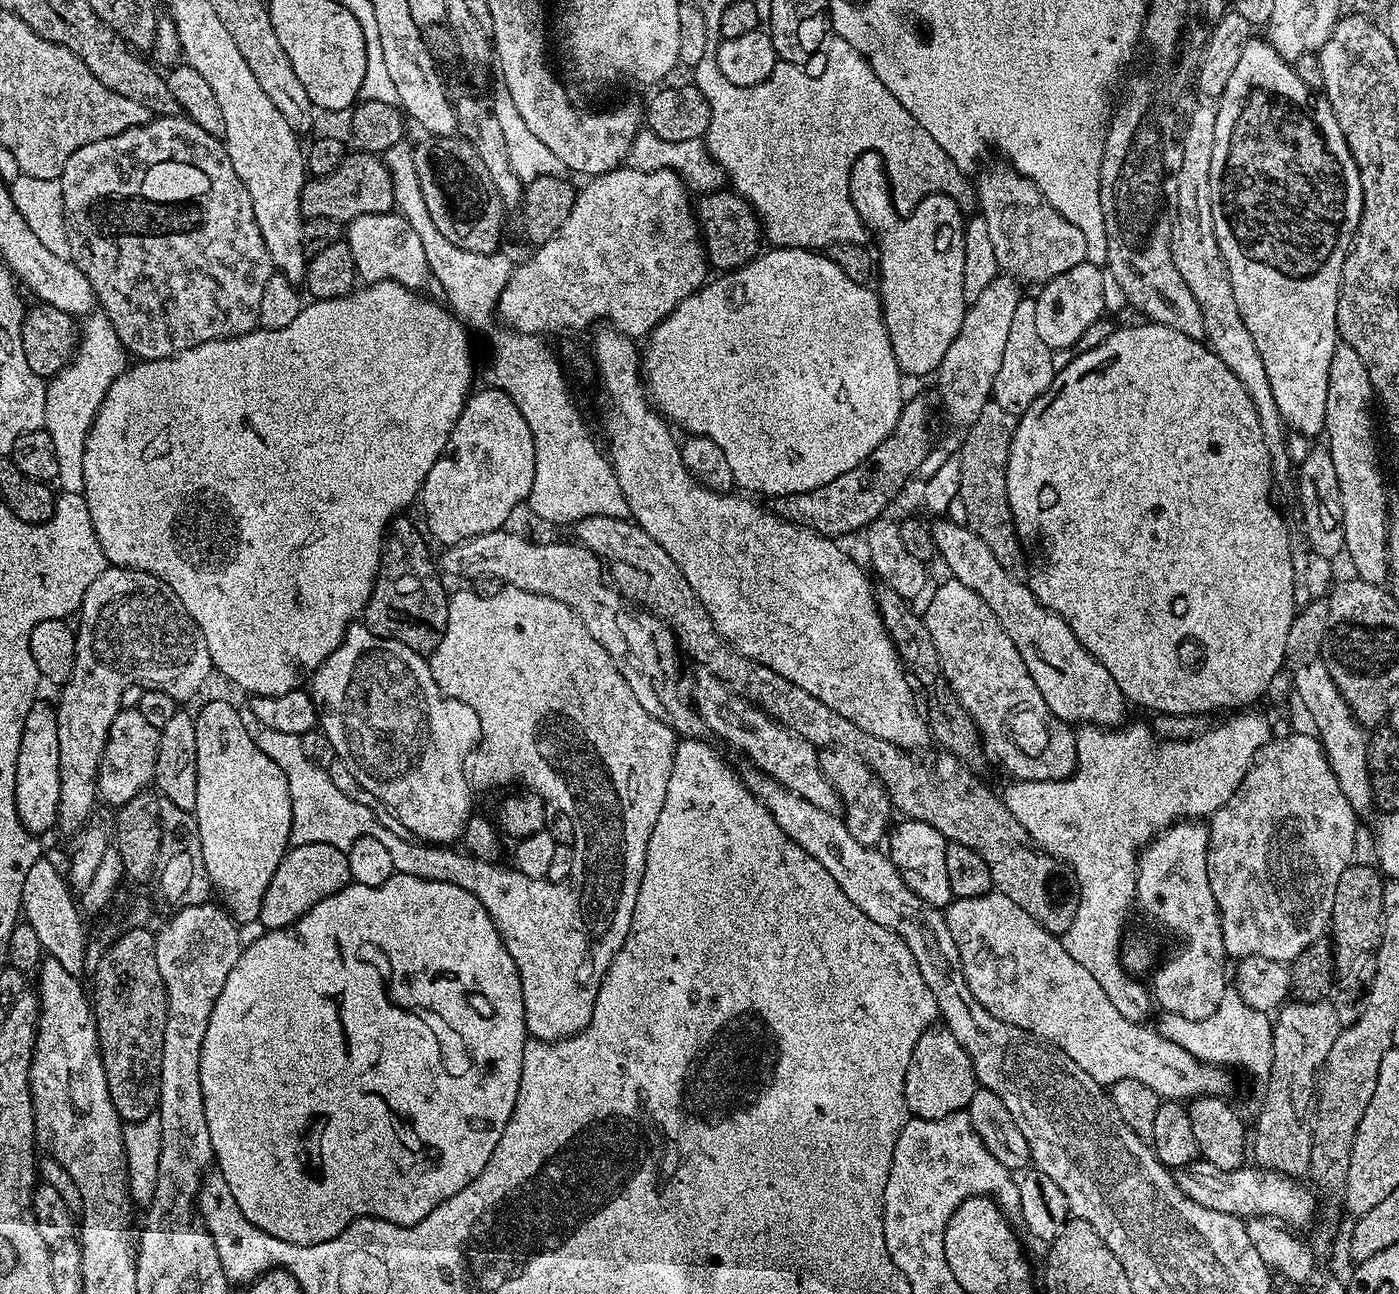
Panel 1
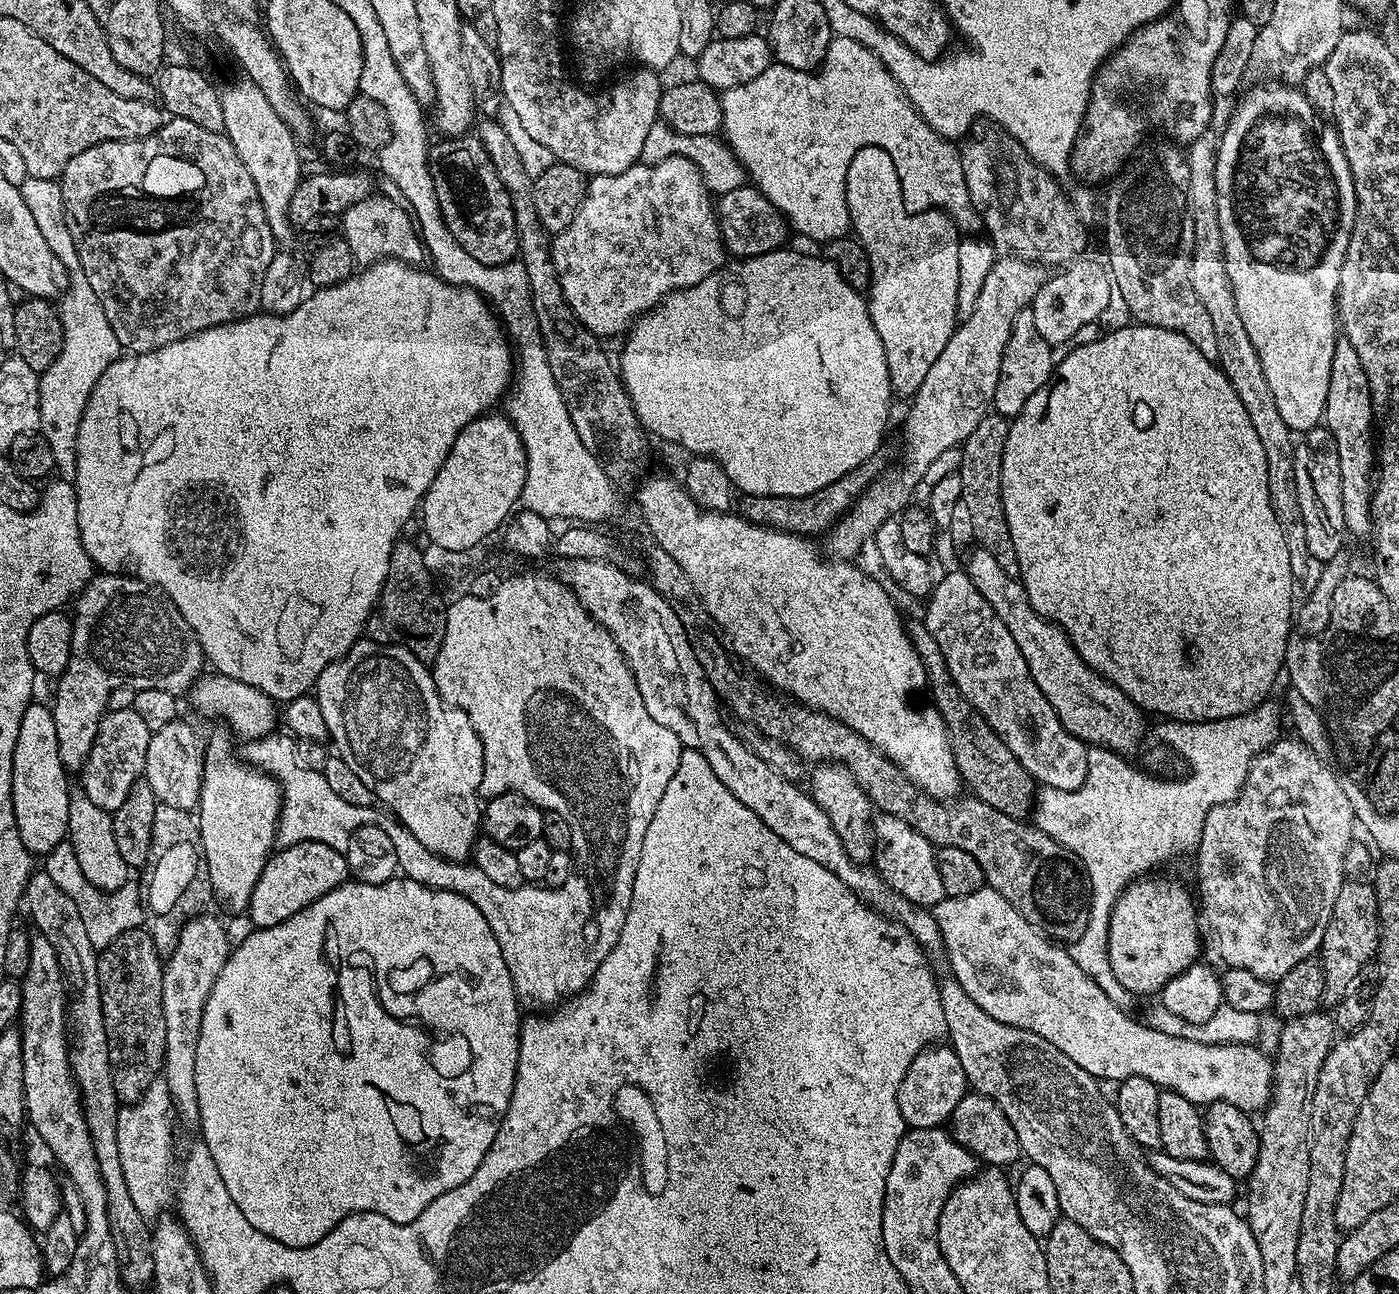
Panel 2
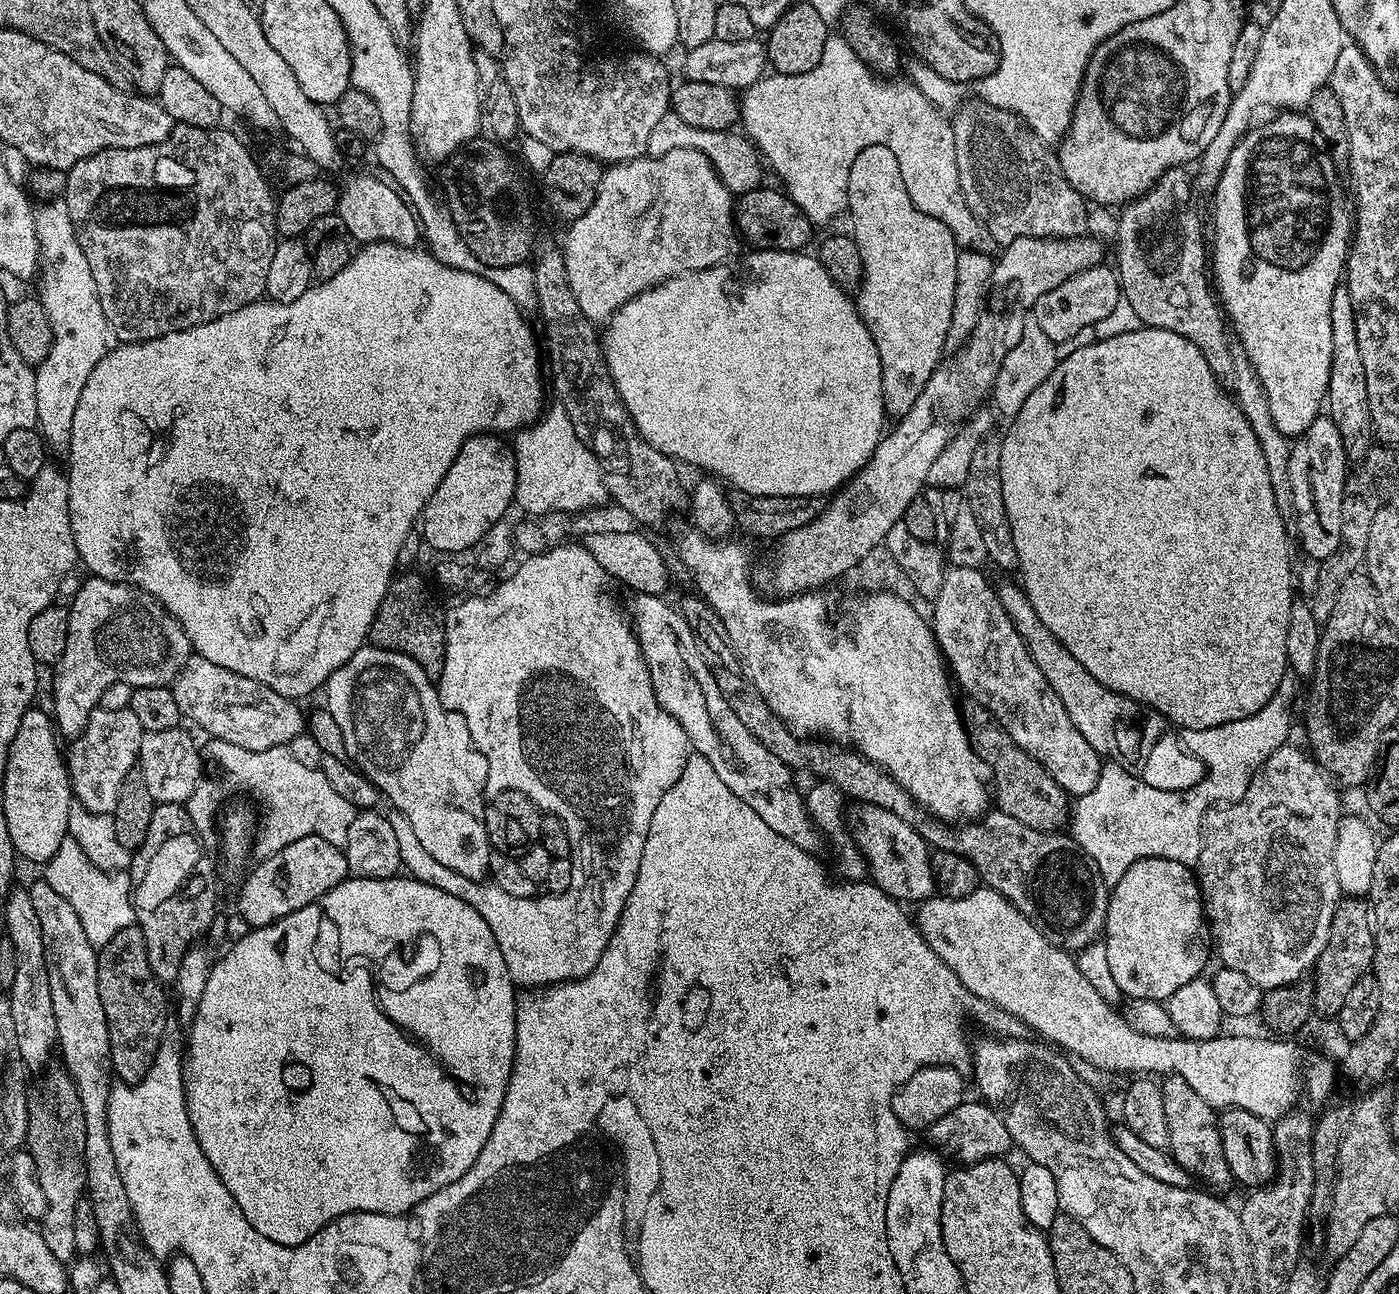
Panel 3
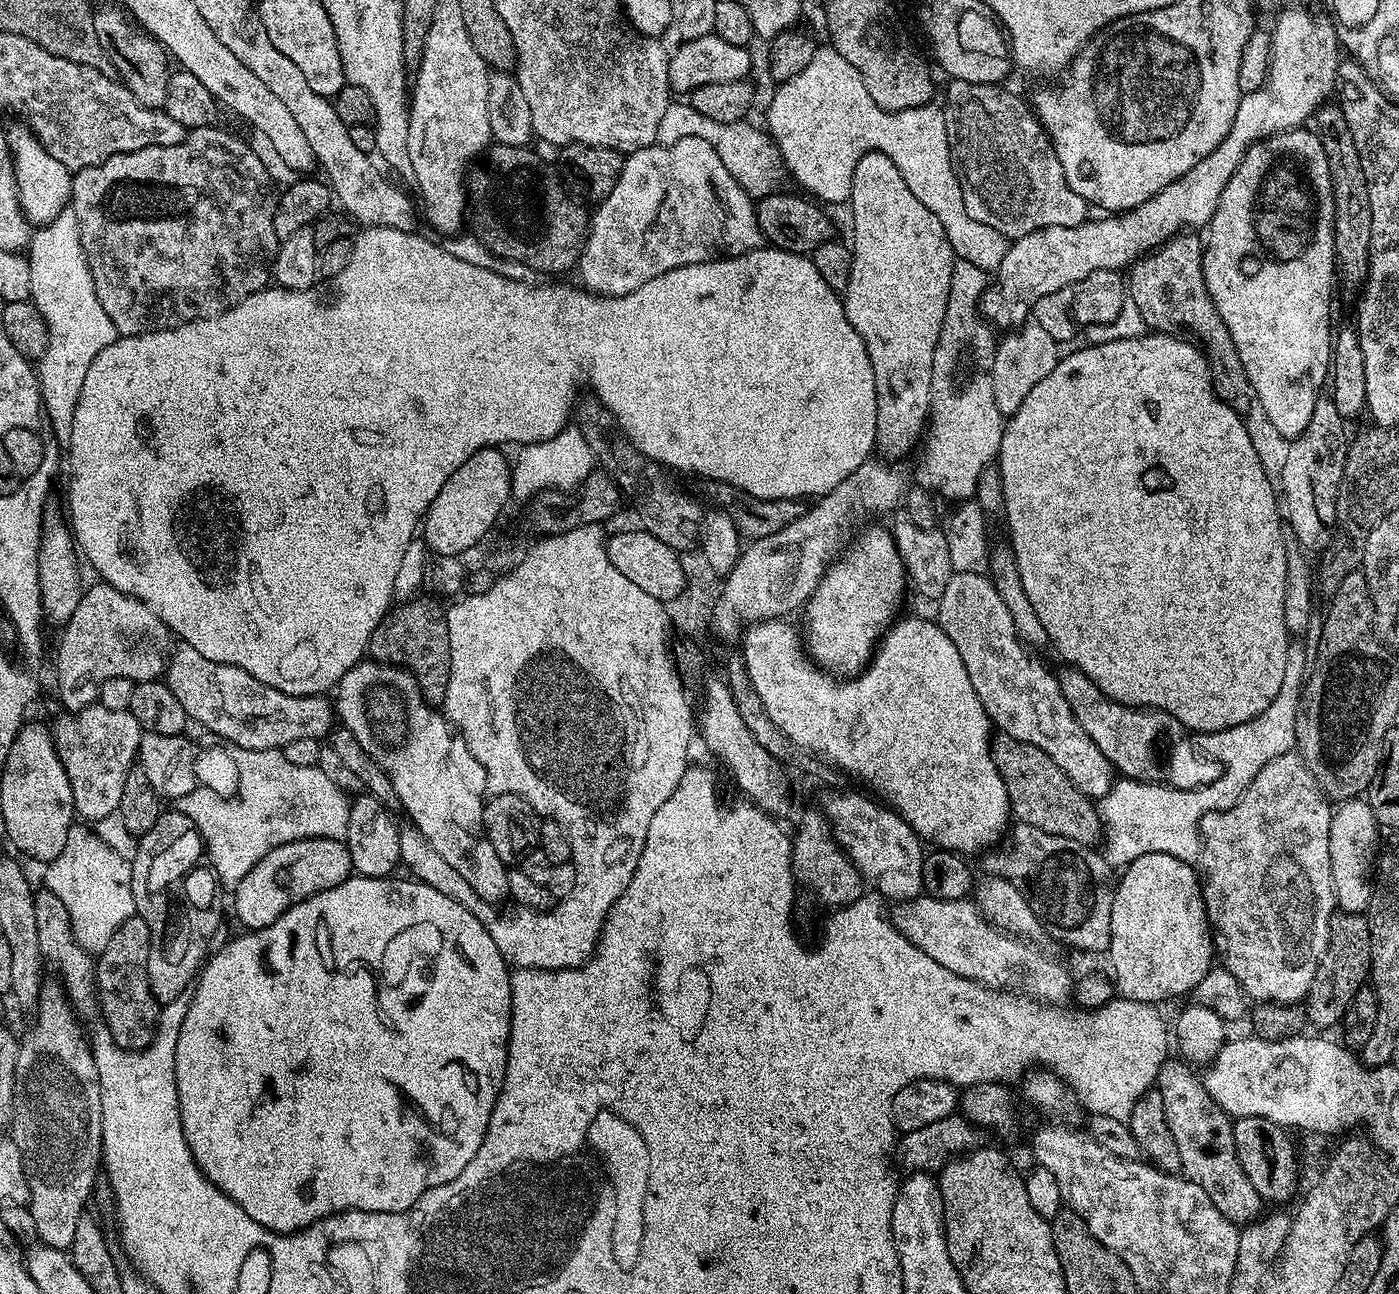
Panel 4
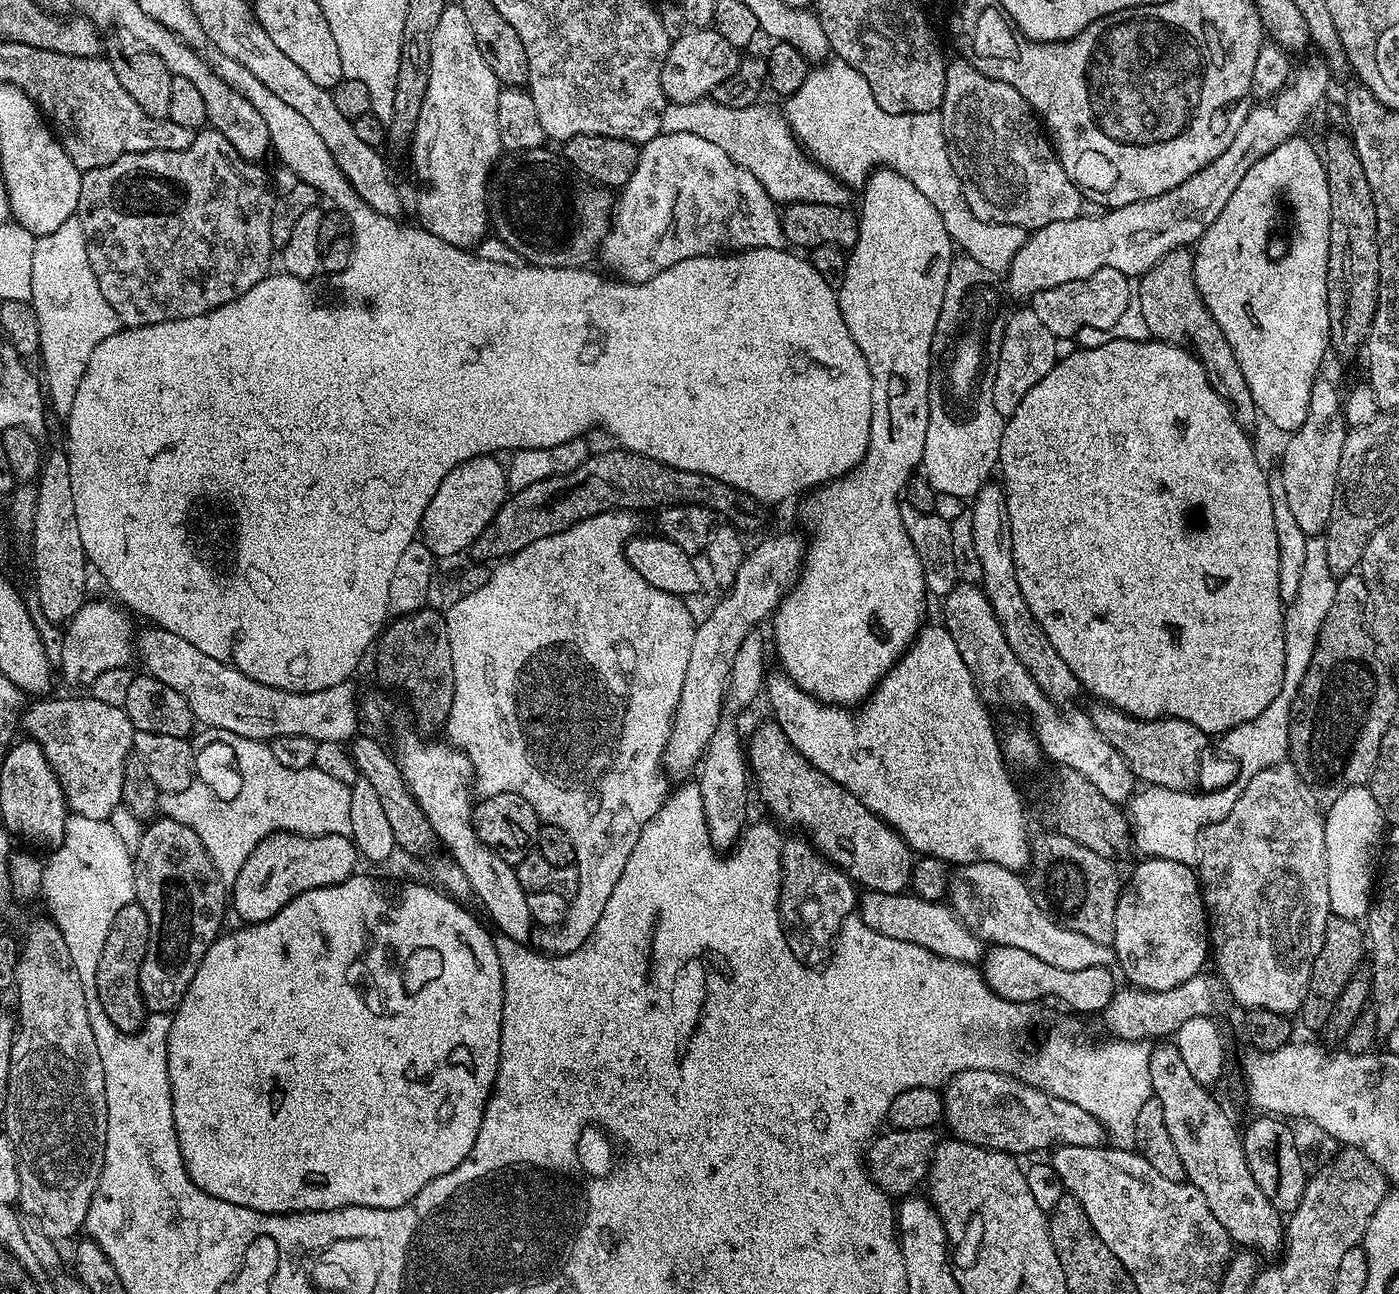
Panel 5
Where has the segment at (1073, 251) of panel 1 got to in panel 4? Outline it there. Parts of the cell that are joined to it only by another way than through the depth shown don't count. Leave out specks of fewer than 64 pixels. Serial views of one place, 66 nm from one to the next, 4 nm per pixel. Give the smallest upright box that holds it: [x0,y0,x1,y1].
[942,80,1090,236]

